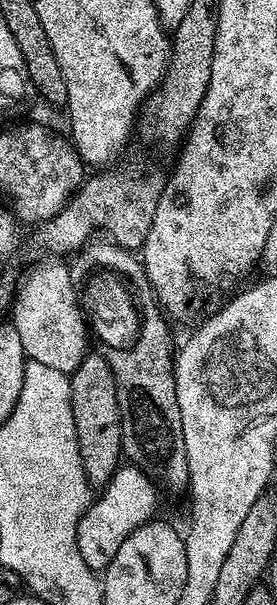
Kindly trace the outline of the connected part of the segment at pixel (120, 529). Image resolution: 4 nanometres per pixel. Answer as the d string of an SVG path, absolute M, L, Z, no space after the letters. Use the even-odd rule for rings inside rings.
M131 463L121 464L120 468L116 470L116 474L108 481L104 492L106 493L102 497L97 496L88 506L76 532L78 555L82 555L86 567L90 567L94 571L107 569L108 564L114 559L114 555L118 555L118 547L122 547L125 539L135 529L147 525L157 516L157 486L152 478Z

